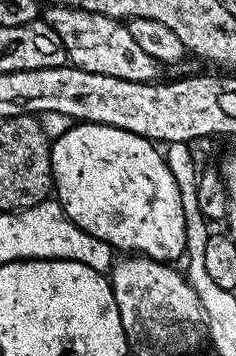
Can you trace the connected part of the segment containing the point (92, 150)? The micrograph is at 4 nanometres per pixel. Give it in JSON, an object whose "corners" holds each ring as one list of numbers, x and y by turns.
{"corners":[[76,122,60,139,54,140,51,145,51,173,53,176,53,191,57,196,57,202,63,206,63,212,67,214,85,233,105,241,111,248,119,253,134,253,146,255,148,259,160,261,179,261,184,258,187,250,187,234,185,233,185,213,181,209,181,193,177,189,177,181,173,181,173,173,169,173,164,152,152,140,142,139,139,135,129,133,125,129,117,129,100,123]]}

